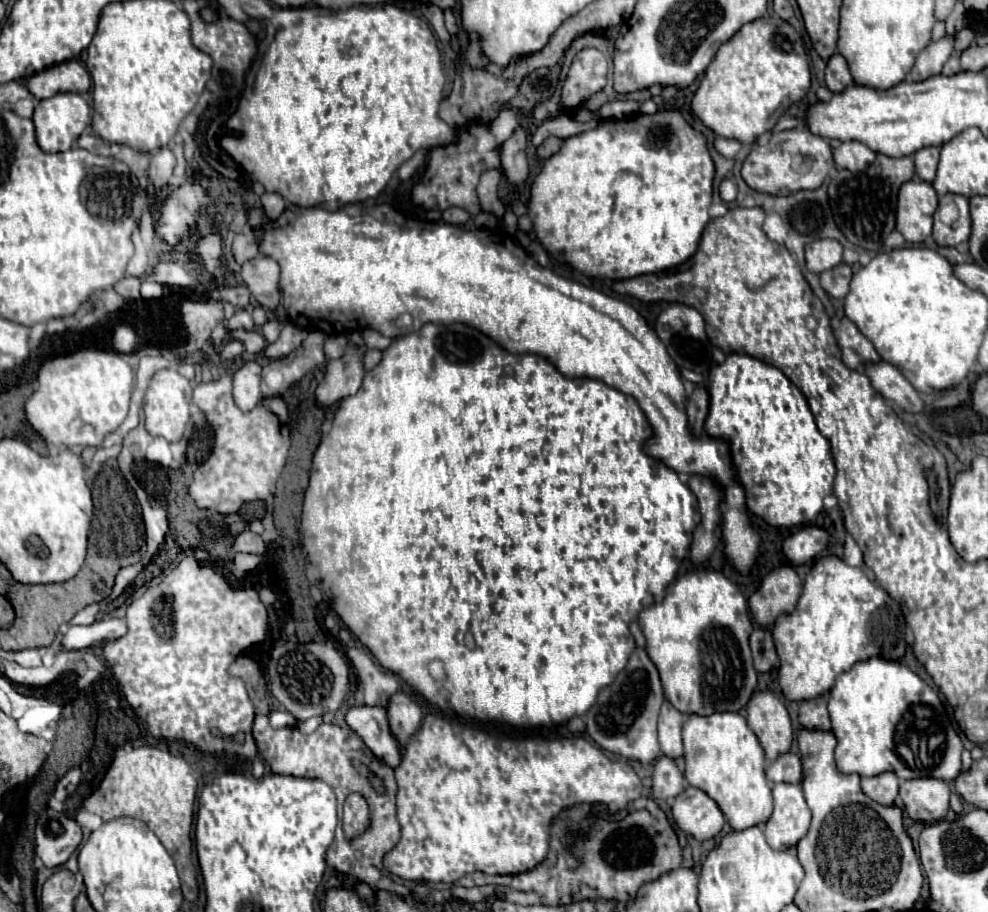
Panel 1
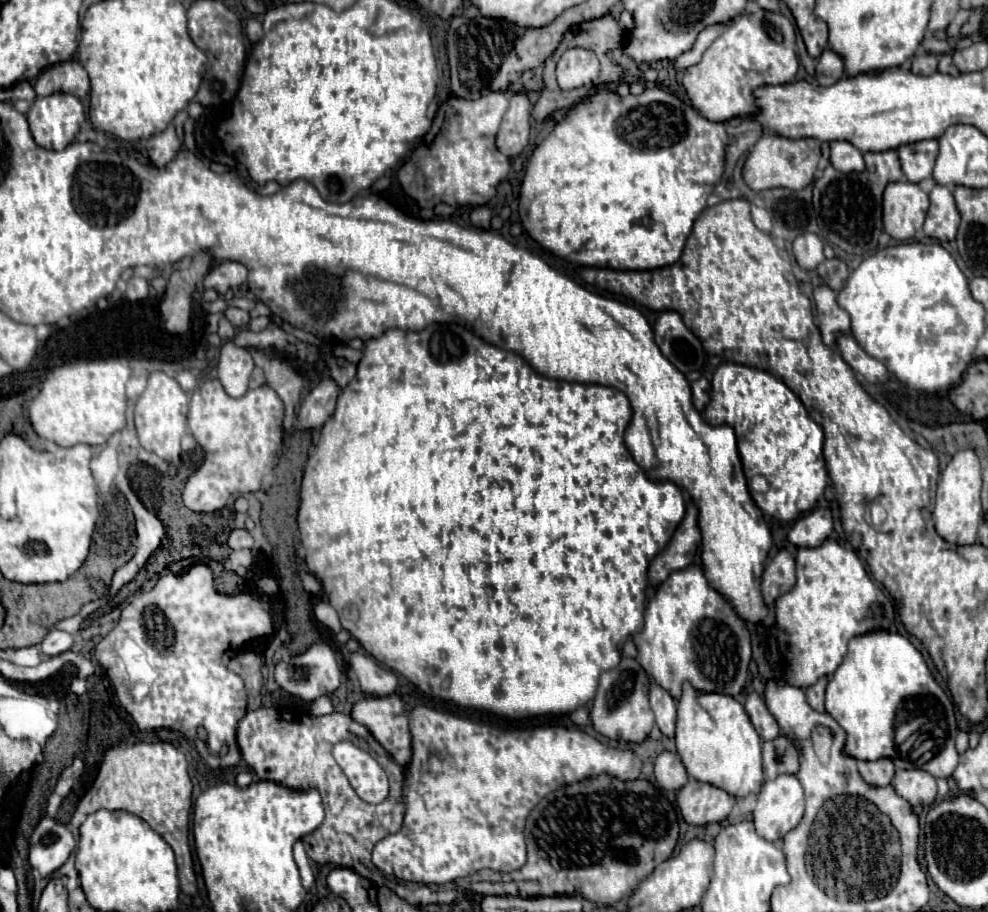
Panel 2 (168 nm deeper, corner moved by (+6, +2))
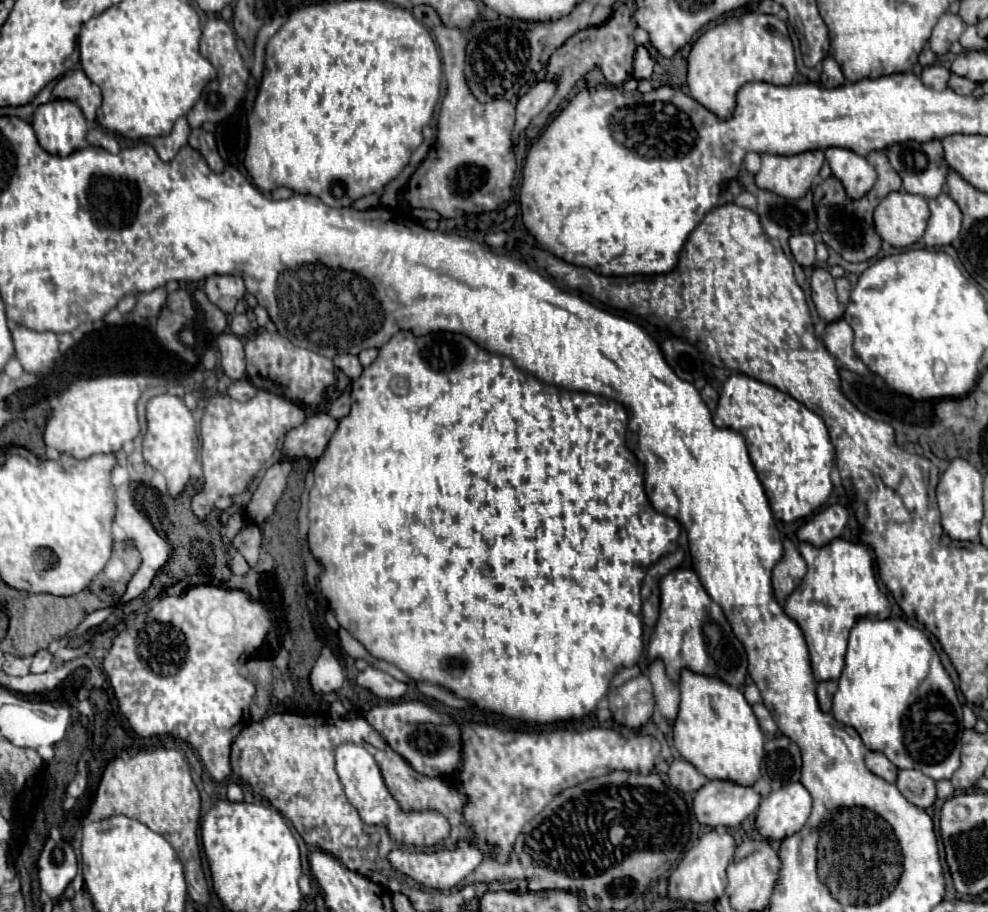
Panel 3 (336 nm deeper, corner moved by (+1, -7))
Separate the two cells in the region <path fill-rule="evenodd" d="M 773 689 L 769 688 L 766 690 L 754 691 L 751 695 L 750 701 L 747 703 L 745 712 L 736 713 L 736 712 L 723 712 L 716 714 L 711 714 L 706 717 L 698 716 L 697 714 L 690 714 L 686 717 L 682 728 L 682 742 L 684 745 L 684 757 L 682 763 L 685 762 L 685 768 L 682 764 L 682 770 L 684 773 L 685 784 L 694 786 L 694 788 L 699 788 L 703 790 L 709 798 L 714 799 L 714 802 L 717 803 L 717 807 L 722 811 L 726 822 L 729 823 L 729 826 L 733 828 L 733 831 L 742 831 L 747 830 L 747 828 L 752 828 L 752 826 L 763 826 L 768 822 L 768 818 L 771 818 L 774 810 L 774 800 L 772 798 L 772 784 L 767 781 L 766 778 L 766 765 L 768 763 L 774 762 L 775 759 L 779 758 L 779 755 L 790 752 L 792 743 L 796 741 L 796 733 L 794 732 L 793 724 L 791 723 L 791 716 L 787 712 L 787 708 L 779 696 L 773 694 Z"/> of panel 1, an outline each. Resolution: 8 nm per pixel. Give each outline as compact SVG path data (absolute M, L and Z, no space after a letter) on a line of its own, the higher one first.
M773 689L754 691L750 701L745 709L745 717L747 724L751 727L751 731L757 736L759 744L763 747L766 761L774 762L779 755L790 752L792 743L796 741L796 733L794 732L791 716L787 712L787 708L779 696L773 694Z
M717 712L706 717L690 714L683 724L682 742L684 745L682 763L685 762L685 768L682 764L682 770L685 784L703 790L709 798L714 799L733 831L747 830L757 825L763 826L768 822L774 810L772 784L766 778L768 761L743 712Z

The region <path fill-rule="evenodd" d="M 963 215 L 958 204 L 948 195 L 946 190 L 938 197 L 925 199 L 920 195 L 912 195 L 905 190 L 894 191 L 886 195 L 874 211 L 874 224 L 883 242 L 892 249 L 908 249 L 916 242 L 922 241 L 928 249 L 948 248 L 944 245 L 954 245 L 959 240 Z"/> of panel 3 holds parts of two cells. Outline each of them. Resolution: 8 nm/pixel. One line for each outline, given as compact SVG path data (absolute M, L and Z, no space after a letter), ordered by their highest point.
M905 190L886 195L874 211L874 224L883 242L892 249L908 249L923 240L928 218L929 203L925 197Z
M946 190L927 202L931 215L928 218L922 242L928 249L948 248L944 245L950 245L950 243L954 245L959 240L963 220L958 204Z

